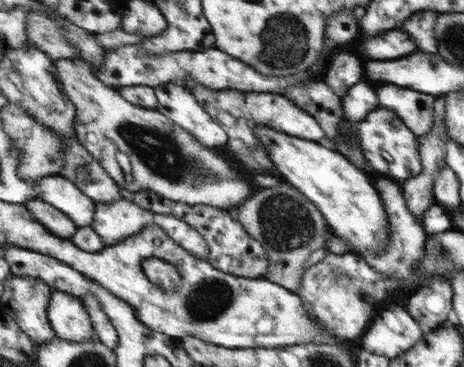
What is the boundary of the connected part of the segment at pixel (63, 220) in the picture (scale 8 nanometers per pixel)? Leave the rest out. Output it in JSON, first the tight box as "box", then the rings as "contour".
{"box":[26,200,79,240],"contour":[[[33,200],[26,206],[56,236],[72,240],[79,231],[79,225],[66,212],[49,204],[49,202],[45,202],[45,200]]]}

